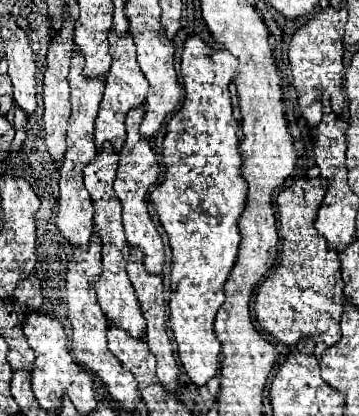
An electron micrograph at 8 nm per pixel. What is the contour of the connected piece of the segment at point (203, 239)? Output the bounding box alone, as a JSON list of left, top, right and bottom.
[151,37,247,385]

